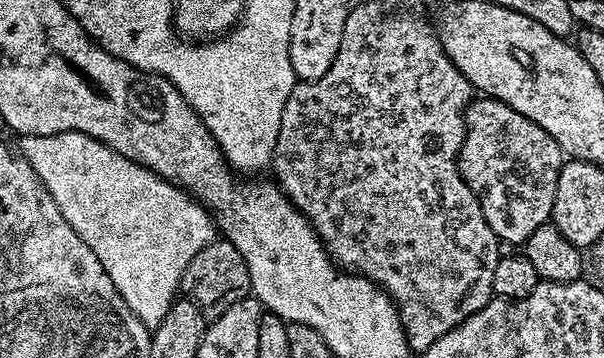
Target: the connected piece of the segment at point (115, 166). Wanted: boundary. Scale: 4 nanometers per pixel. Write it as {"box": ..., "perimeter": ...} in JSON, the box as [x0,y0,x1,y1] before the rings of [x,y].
{"box":[21,130,217,332],"perimeter":[[[70,130],[53,136],[37,136],[24,143],[21,147],[23,159],[33,168],[49,196],[53,196],[57,208],[61,208],[61,216],[69,220],[69,228],[93,248],[93,256],[101,260],[101,268],[105,268],[109,280],[113,280],[113,288],[117,288],[121,300],[129,304],[133,316],[154,332],[161,320],[165,320],[165,312],[171,303],[176,301],[183,273],[189,268],[193,256],[216,241],[217,227],[210,210],[196,202],[187,191],[165,181],[149,168],[113,152],[88,134]]]}

